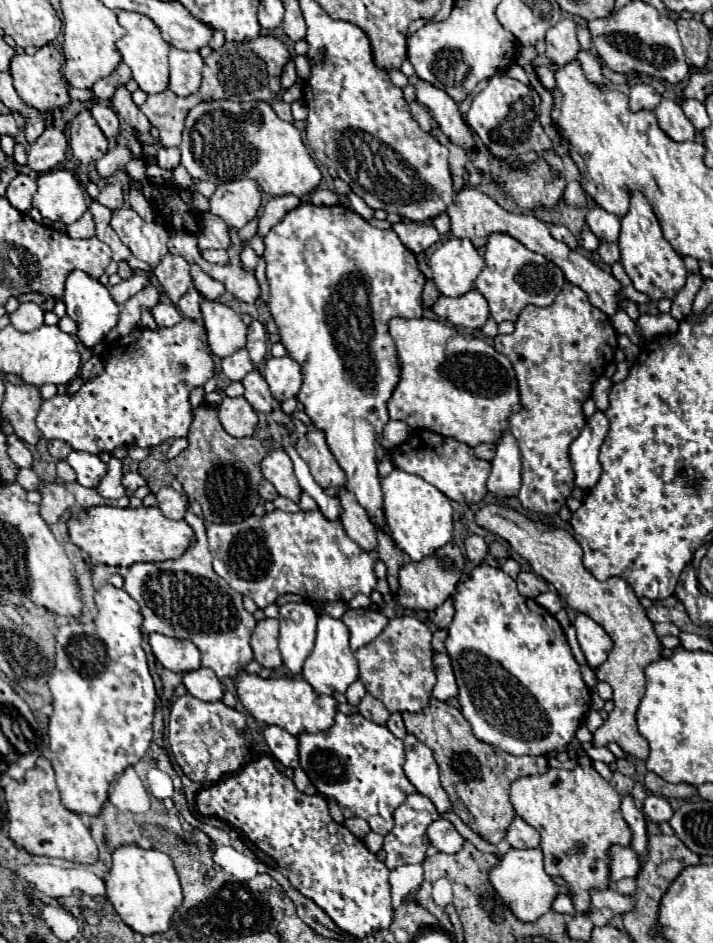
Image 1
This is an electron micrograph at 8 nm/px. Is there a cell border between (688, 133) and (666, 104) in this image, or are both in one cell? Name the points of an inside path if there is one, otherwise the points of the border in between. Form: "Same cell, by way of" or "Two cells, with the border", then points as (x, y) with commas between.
Same cell, by way of (688, 131)

